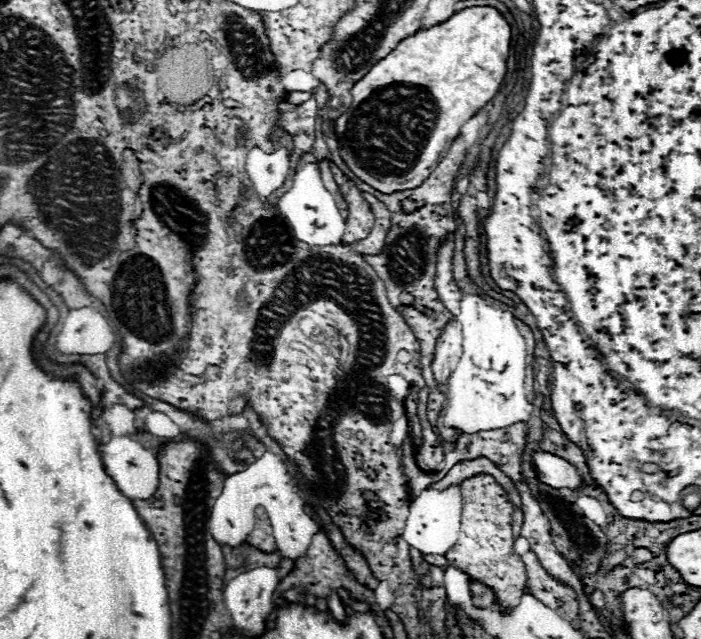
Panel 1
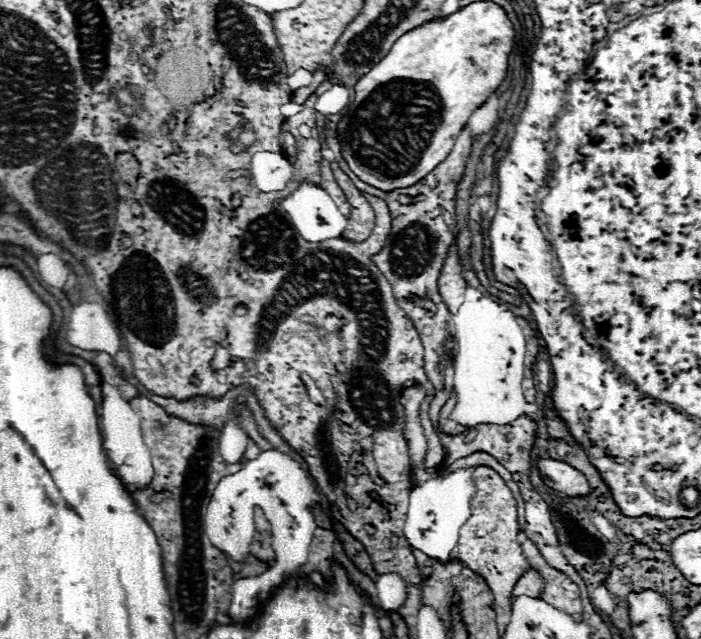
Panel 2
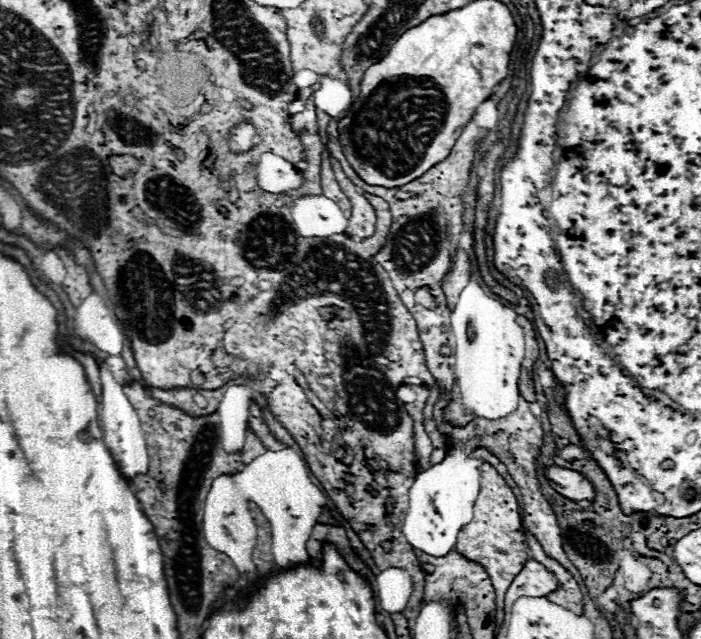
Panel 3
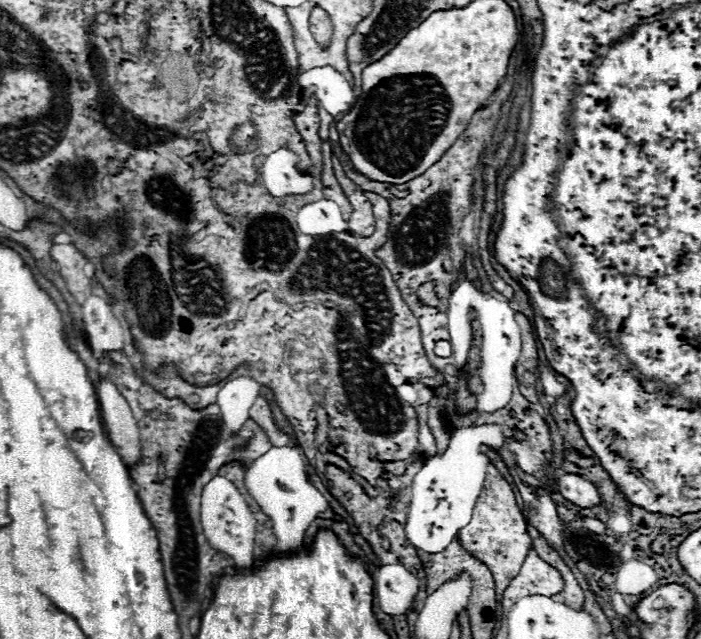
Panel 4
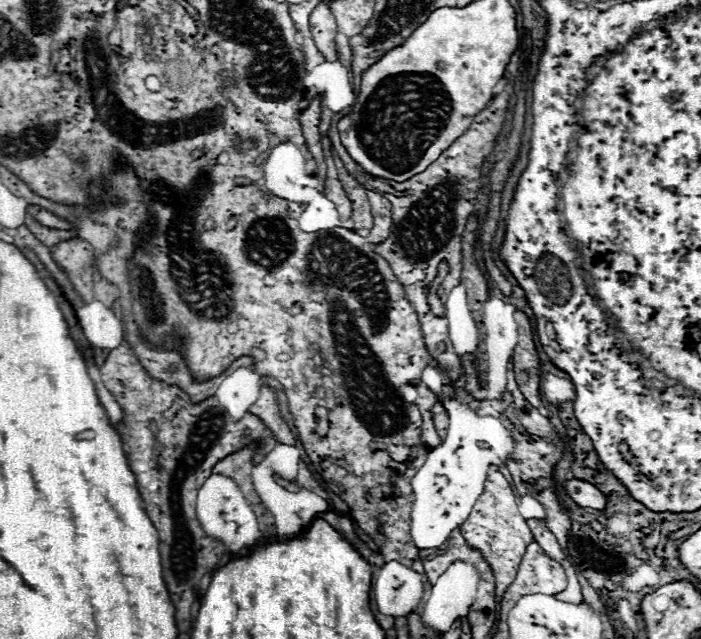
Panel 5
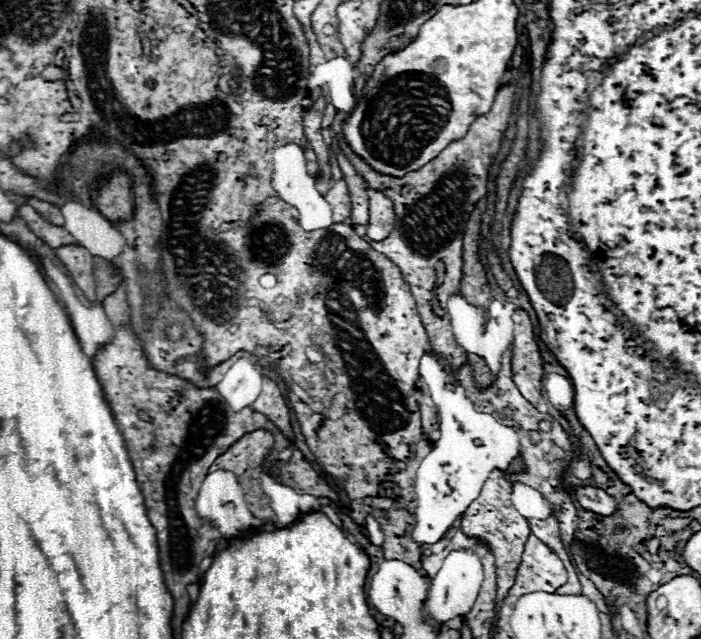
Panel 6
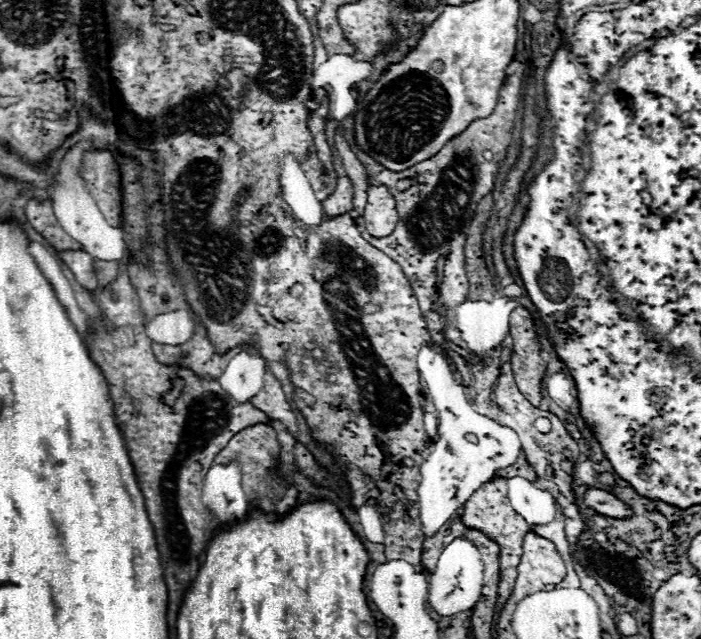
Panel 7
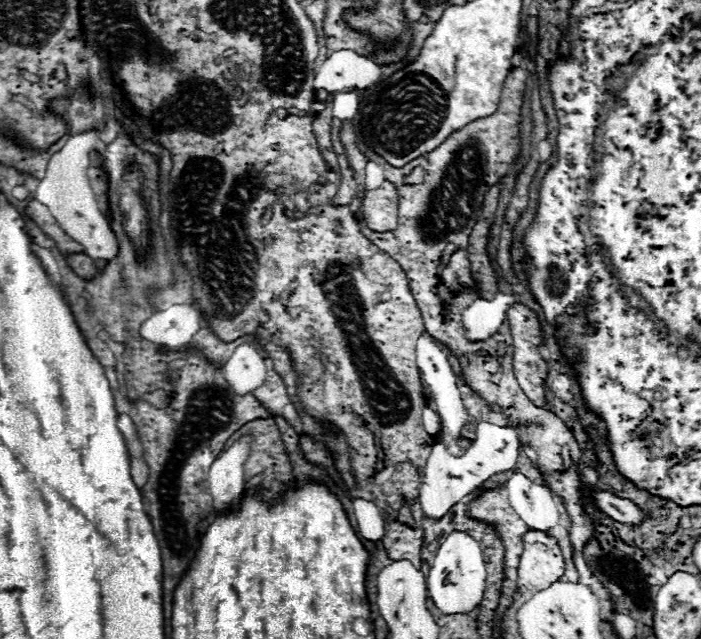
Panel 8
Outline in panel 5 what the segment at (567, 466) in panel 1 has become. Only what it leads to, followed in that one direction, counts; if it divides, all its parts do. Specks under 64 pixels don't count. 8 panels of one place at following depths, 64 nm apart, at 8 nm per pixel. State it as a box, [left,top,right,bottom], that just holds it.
[564,480,608,510]

